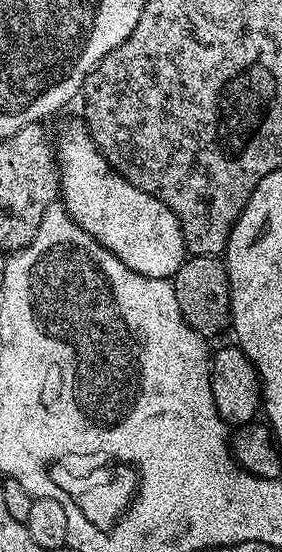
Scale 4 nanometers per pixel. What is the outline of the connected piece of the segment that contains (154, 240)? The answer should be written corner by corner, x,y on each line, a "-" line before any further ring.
81,119
68,121
58,140
56,136
56,160
60,165
60,203
66,213
93,240
116,254
128,270
148,278
173,278
188,255
176,214
114,171

